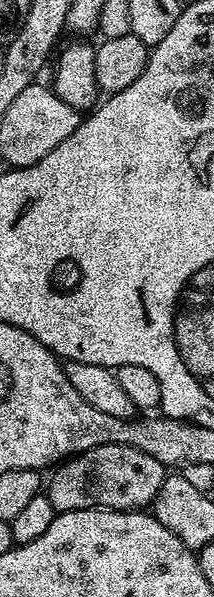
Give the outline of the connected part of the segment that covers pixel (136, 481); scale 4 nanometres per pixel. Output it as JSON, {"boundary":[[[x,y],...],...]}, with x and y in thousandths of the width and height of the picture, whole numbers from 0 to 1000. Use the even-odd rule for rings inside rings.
{"boundary":[[[463,745],[318,767],[248,792],[215,806],[215,831],[266,859],[388,853],[673,856],[738,829],[776,782],[720,762],[682,762],[682,755],[617,745]]]}

